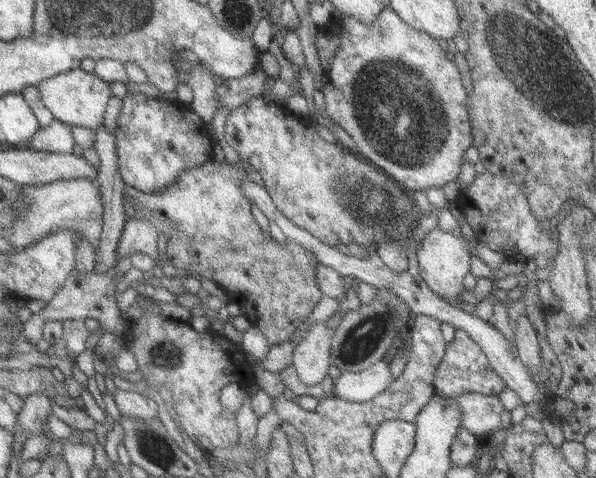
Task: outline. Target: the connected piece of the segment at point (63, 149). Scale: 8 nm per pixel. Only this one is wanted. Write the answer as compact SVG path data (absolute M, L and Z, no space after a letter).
M56 119L48 126L39 128L27 142L30 150L38 152L70 154L78 150L74 144L70 126Z

